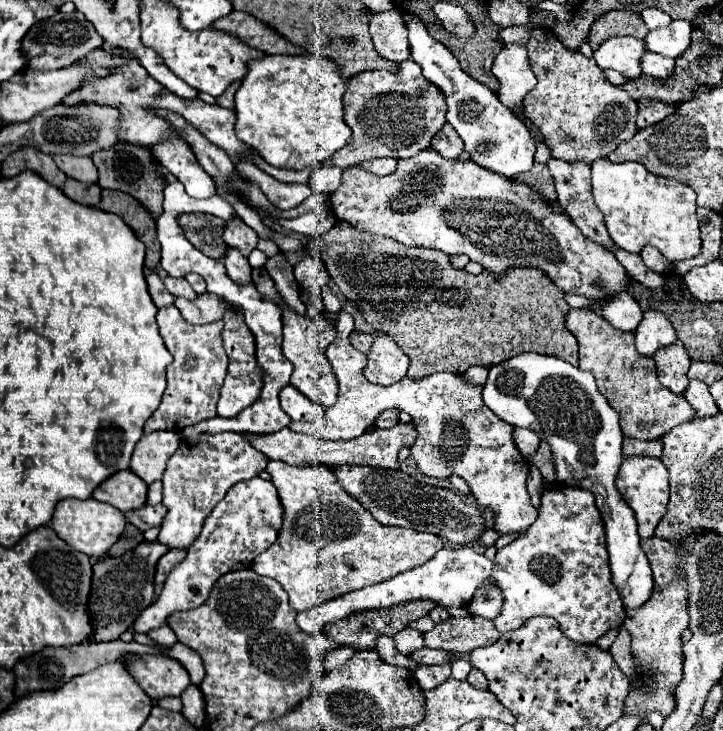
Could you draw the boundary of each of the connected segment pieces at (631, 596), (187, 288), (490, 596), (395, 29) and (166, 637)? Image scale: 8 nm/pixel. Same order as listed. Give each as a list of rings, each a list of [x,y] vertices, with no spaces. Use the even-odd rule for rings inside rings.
[[[518,354],[504,364],[490,368],[482,388],[484,404],[504,422],[530,428],[552,448],[558,482],[588,488],[596,496],[596,506],[606,524],[606,544],[610,554],[612,584],[628,610],[640,608],[654,592],[652,570],[640,546],[634,512],[626,506],[614,486],[622,462],[622,432],[618,414],[598,392],[594,376],[556,356]]]
[[[166,276],[164,278],[164,284],[166,284],[166,290],[174,296],[184,296],[186,300],[196,300],[196,292],[192,290],[192,286],[188,284],[186,278],[172,278],[172,276]]]
[[[494,582],[480,586],[476,590],[472,602],[468,604],[468,612],[474,614],[474,616],[494,620],[494,616],[498,616],[498,612],[502,612],[502,592],[500,592],[500,588]]]
[[[398,10],[378,12],[370,20],[370,34],[376,52],[392,62],[404,62],[410,58],[408,32]]]
[[[160,626],[160,628],[156,628],[156,630],[150,630],[148,636],[150,636],[156,644],[160,644],[160,646],[162,646],[162,644],[170,646],[170,644],[176,642],[176,634],[172,632],[170,626]]]

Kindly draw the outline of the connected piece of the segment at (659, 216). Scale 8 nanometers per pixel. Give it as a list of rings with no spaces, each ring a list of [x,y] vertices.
[[[602,158],[592,164],[592,190],[596,204],[604,214],[610,238],[626,252],[638,254],[646,244],[652,244],[670,262],[700,254],[702,240],[696,220],[696,196],[690,186],[654,176],[638,162],[614,164],[608,158]]]

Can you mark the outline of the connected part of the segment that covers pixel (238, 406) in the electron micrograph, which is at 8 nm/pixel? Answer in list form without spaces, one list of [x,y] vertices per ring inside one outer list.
[[[228,310],[224,314],[224,330],[222,330],[222,338],[224,338],[224,350],[228,354],[228,374],[224,380],[224,386],[220,390],[220,400],[218,400],[218,414],[232,418],[236,416],[240,410],[244,410],[246,406],[250,406],[262,388],[262,372],[256,364],[256,354],[254,354],[254,336],[248,330],[244,318],[232,310]]]

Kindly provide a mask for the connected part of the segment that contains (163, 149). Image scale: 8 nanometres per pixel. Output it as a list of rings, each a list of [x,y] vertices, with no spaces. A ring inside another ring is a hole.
[[[172,138],[156,144],[152,146],[152,152],[160,164],[184,184],[190,196],[206,200],[216,194],[214,180],[206,174],[198,160],[194,160],[194,152],[190,152],[190,146],[182,138]]]

